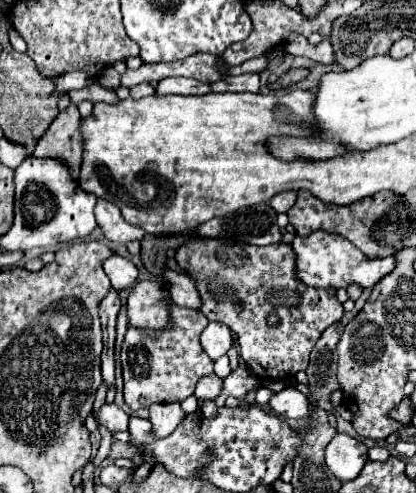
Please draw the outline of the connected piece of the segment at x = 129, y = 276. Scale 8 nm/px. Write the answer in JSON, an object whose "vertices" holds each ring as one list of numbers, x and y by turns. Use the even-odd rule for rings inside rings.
{"vertices":[[113,255,109,257,105,263,103,263,103,270,107,273,107,277,111,279,111,287,119,293,127,287,131,287,135,281,137,281,137,275,139,275,139,269,133,261,125,259,119,255]]}

